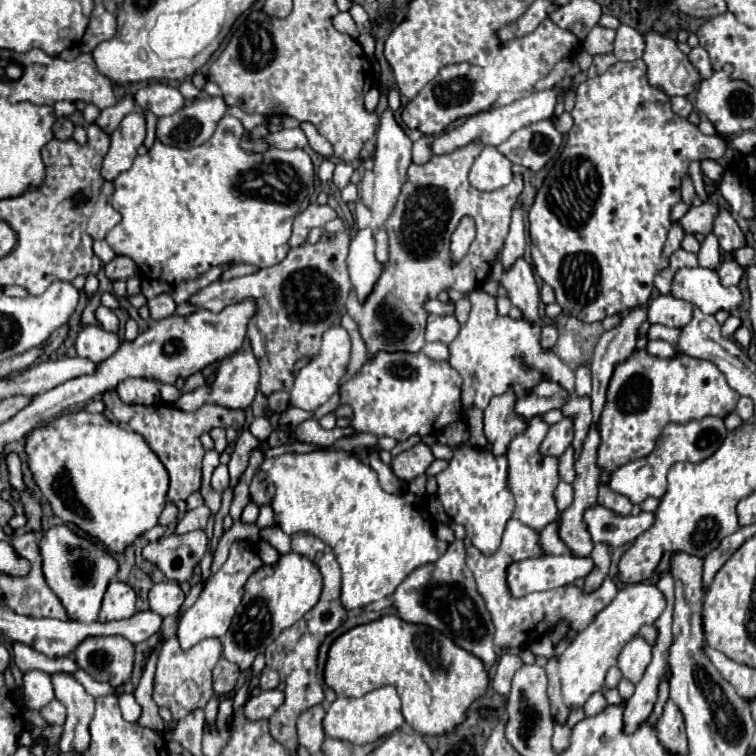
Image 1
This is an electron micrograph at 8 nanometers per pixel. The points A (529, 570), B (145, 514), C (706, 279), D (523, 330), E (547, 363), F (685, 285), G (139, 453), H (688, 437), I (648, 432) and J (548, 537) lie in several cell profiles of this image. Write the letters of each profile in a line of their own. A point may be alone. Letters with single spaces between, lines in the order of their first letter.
A
B G
C F
D E
H
I
J

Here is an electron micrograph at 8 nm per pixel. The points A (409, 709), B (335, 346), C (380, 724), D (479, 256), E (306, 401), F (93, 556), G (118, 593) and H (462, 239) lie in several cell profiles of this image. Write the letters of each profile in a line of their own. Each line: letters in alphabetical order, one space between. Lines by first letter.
A
B E
C
D
F
G
H

